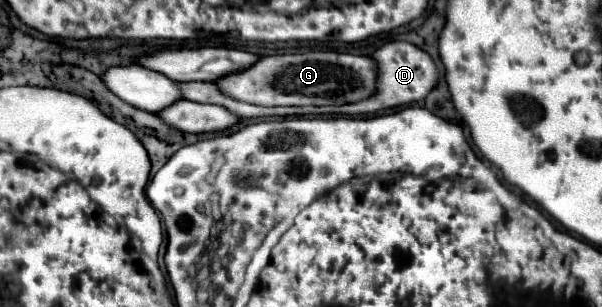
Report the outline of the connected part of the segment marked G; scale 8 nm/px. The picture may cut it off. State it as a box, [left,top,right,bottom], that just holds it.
[217,51,377,105]

